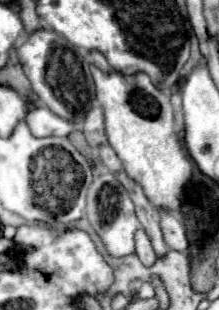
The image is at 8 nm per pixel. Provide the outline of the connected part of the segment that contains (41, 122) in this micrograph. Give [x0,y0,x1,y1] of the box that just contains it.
[26,106,74,138]

